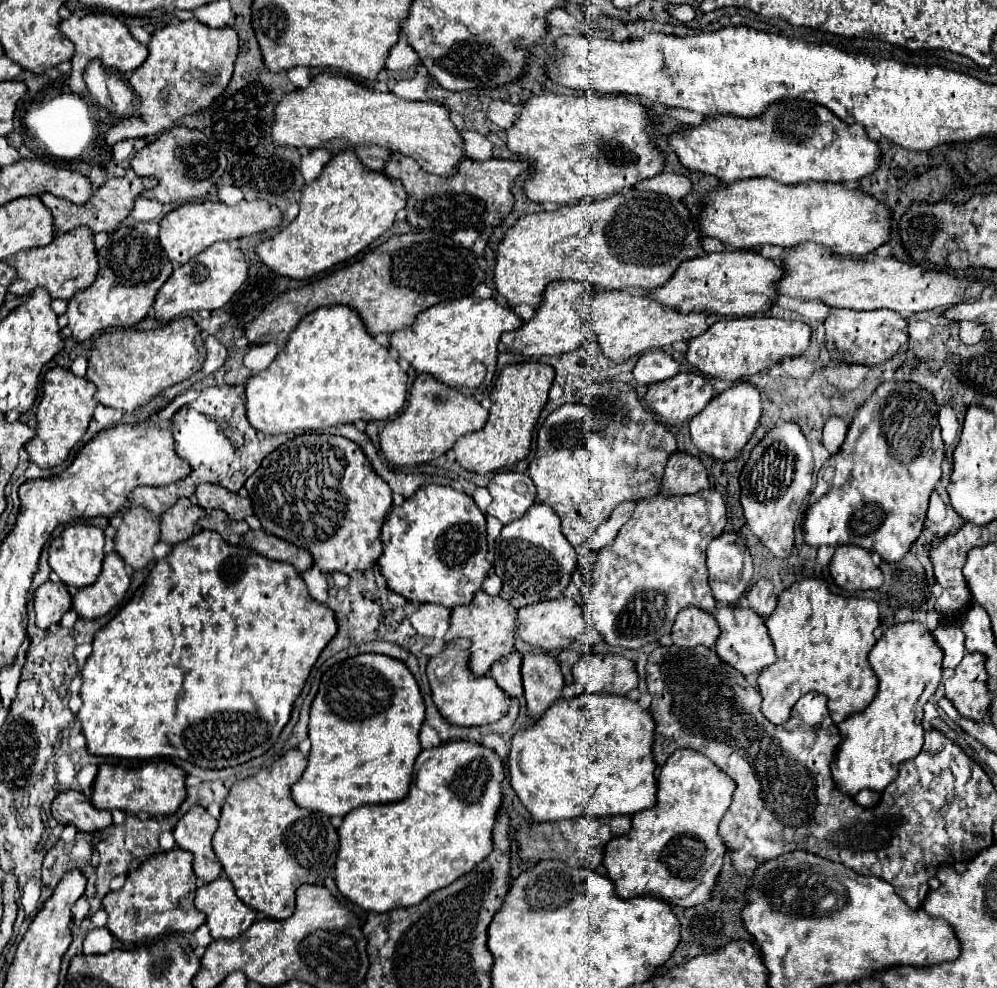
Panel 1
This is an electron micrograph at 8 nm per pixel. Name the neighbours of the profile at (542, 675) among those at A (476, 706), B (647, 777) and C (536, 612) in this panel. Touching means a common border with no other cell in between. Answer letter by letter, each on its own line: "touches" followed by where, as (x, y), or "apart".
A: apart
B: touches (547, 707)
C: touches (544, 650)

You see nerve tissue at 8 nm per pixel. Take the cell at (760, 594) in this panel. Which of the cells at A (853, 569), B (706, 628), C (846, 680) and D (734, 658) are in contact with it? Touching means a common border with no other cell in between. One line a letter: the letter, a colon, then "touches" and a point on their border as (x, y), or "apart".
A: apart
B: apart
C: touches (774, 608)
D: touches (754, 610)

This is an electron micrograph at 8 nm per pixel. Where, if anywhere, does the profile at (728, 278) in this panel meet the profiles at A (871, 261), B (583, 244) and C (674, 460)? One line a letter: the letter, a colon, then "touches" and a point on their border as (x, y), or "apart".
A: touches (778, 280)
B: touches (673, 272)
C: apart

